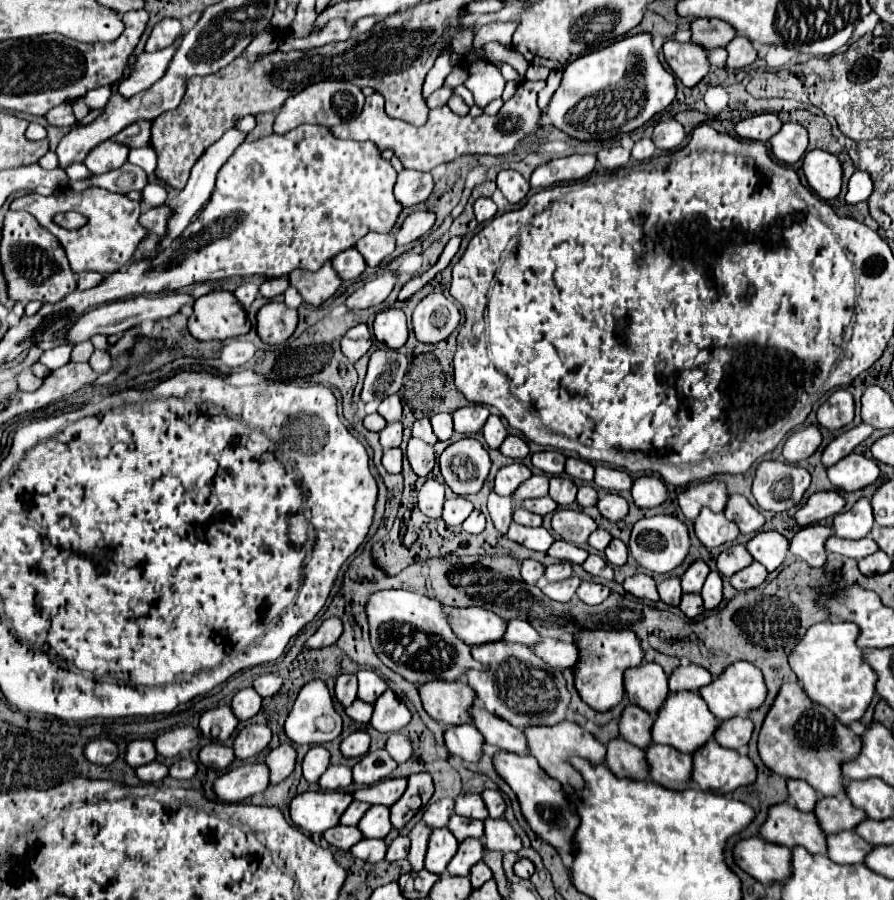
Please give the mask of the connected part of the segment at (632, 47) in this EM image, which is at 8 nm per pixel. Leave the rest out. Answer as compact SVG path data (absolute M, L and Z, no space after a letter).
M636 34L566 64L562 82L550 98L546 114L554 128L576 140L602 142L640 128L664 110L674 96L676 80L660 64L650 34Z

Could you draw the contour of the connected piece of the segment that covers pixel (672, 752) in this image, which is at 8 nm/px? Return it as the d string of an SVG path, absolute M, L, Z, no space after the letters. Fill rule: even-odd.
M654 742L644 750L644 754L648 762L648 774L654 782L666 788L684 790L684 780L688 780L692 772L690 754L682 754L676 748Z

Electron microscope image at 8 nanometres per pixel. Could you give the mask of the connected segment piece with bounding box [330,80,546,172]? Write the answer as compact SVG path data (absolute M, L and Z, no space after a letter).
M524 80L518 84L516 94L504 102L500 112L496 116L482 114L478 118L472 116L458 116L450 112L448 106L434 108L428 114L428 122L424 126L414 126L406 124L398 118L390 118L384 112L384 100L380 92L374 92L372 96L366 98L364 110L360 112L358 118L330 128L336 136L340 138L352 138L352 140L372 140L380 150L392 148L394 154L402 160L404 168L414 168L414 170L432 170L434 166L442 162L450 162L462 154L506 154L512 152L514 146L528 134L536 130L536 122L540 118L540 110L536 106L536 94L540 88L544 88L546 82L530 82Z

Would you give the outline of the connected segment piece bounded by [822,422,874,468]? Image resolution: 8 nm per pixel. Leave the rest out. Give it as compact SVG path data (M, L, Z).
M858 424L846 432L842 432L840 436L836 436L822 452L822 464L828 468L832 464L836 464L840 458L844 458L846 454L850 454L864 438L868 438L872 434L874 428L870 428L870 424Z

